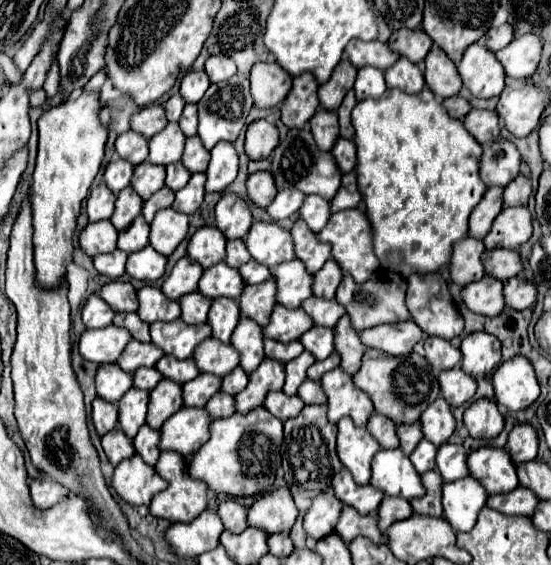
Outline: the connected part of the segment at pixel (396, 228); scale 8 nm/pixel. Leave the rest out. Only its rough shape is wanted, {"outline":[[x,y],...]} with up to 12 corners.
{"outline":[[427,86],[357,102],[381,268],[437,272],[487,192]]}

